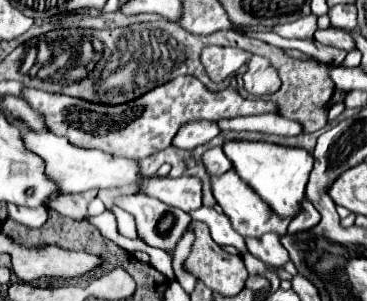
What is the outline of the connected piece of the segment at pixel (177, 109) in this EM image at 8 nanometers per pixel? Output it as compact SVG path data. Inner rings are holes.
M179 76L171 82L165 82L143 96L125 102L125 104L97 104L81 98L71 98L63 94L51 94L45 90L24 88L21 98L41 114L45 120L45 128L57 136L67 138L73 146L79 148L97 148L113 156L125 156L141 160L159 150L165 150L173 136L185 122L191 120L211 120L219 122L223 118L237 116L253 116L253 114L279 114L277 104L267 100L249 100L237 94L237 81L232 78L228 88L221 92L209 92L197 78Z

